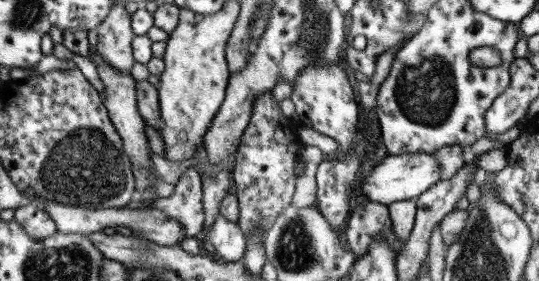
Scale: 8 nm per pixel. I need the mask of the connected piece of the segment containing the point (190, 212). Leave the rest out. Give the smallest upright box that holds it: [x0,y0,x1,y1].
[153,166,204,237]

